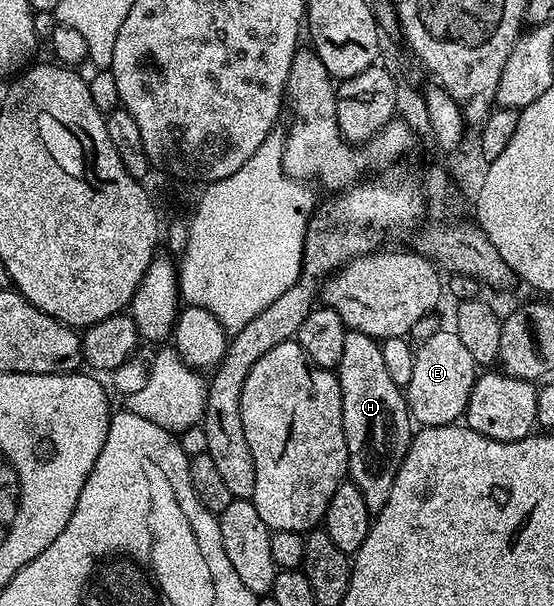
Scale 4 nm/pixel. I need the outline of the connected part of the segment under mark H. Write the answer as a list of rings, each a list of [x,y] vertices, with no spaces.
[[[346,331],[343,338],[343,358],[335,369],[341,387],[343,434],[347,438],[349,455],[347,476],[359,488],[363,502],[367,502],[370,513],[373,514],[385,505],[387,498],[391,498],[395,474],[415,435],[402,385],[393,381],[389,364],[385,361],[385,352],[381,348],[384,347],[372,336]]]

